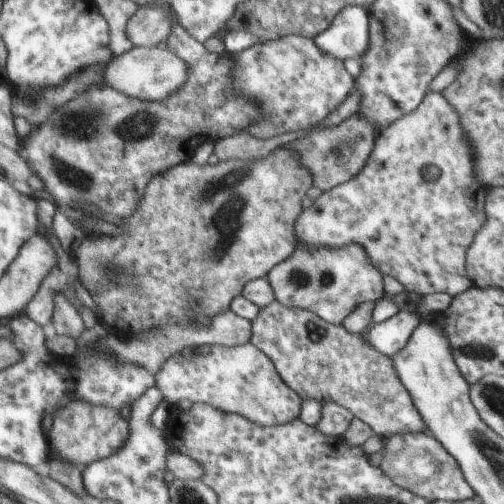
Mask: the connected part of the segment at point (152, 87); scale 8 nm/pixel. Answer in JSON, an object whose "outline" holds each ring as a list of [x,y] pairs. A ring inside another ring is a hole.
{"outline":[[[152,45],[133,47],[123,55],[118,55],[103,70],[103,80],[126,93],[129,97],[142,101],[163,101],[170,93],[178,90],[187,79],[186,63],[171,50]]]}

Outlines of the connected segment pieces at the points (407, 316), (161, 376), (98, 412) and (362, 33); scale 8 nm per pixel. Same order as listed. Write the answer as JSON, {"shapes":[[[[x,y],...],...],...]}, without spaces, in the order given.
{"shapes":[[[[399,311],[396,316],[375,324],[371,330],[366,330],[365,335],[375,349],[394,359],[406,346],[420,319],[416,313]]],[[[251,342],[234,347],[202,345],[173,354],[155,374],[163,398],[175,405],[181,400],[206,403],[221,411],[242,415],[263,427],[286,424],[301,416],[304,400],[278,374],[273,359]]],[[[70,399],[68,404],[54,412],[54,422],[50,432],[50,450],[60,452],[66,460],[82,469],[91,462],[116,453],[125,445],[131,429],[131,422],[119,410],[104,405],[90,404],[84,399]]],[[[362,5],[346,6],[324,32],[314,37],[314,42],[326,54],[340,59],[359,58],[369,43],[368,10]]]]}

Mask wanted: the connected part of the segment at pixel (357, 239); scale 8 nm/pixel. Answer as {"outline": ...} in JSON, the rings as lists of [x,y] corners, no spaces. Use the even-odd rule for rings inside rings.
{"outline":[[[432,91],[428,93],[422,102],[410,114],[395,120],[389,124],[386,129],[380,130],[376,141],[373,144],[373,150],[368,157],[365,168],[350,181],[346,181],[336,188],[323,192],[312,206],[301,213],[300,220],[296,222],[297,245],[305,247],[307,251],[319,251],[320,249],[342,249],[346,245],[360,245],[369,257],[369,261],[374,267],[377,267],[382,274],[388,274],[396,278],[405,290],[409,293],[418,293],[421,296],[432,293],[446,293],[455,297],[465,293],[472,288],[473,282],[468,274],[468,250],[472,248],[474,241],[482,228],[487,224],[487,210],[485,202],[487,198],[488,186],[484,186],[475,177],[475,154],[469,136],[463,129],[461,116],[457,108],[440,92]],[[426,166],[438,166],[440,168],[440,177],[435,182],[426,182],[422,178],[422,168]]]}

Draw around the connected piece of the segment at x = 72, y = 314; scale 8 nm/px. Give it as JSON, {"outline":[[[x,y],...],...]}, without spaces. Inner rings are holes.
{"outline":[[[55,290],[50,333],[60,334],[60,336],[72,336],[72,338],[78,340],[85,330],[79,312],[63,295],[62,290]]]}

